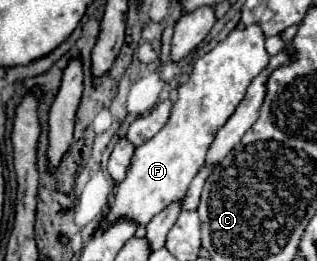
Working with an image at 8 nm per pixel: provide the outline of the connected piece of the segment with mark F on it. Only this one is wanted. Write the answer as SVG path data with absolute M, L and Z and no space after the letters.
M257 24L231 30L225 40L201 56L193 66L189 82L179 86L179 98L173 104L173 112L165 128L135 150L127 178L117 184L111 210L101 228L107 228L119 218L131 218L139 224L147 224L167 204L183 198L191 180L203 166L217 130L233 116L235 108L245 98L247 86L267 66L267 62L269 54L265 50L265 34Z

